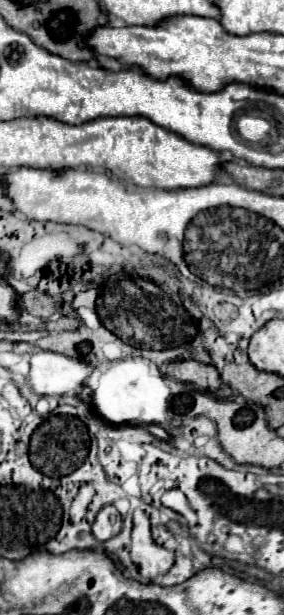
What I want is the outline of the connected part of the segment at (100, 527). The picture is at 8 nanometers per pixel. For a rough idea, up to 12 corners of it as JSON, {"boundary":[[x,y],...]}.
{"boundary":[[105,506],[93,522],[97,540],[117,536],[123,520],[115,506]]}

